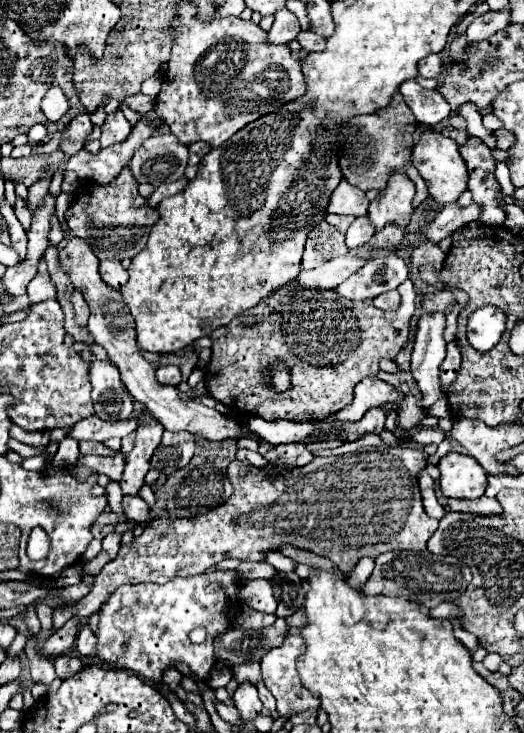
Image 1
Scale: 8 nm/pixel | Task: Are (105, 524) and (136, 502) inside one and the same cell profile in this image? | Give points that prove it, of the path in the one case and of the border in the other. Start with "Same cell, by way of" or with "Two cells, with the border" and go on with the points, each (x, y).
Two cells, with the border (124, 514), (127, 520), (136, 522), (137, 524), (139, 524), (139, 526)

